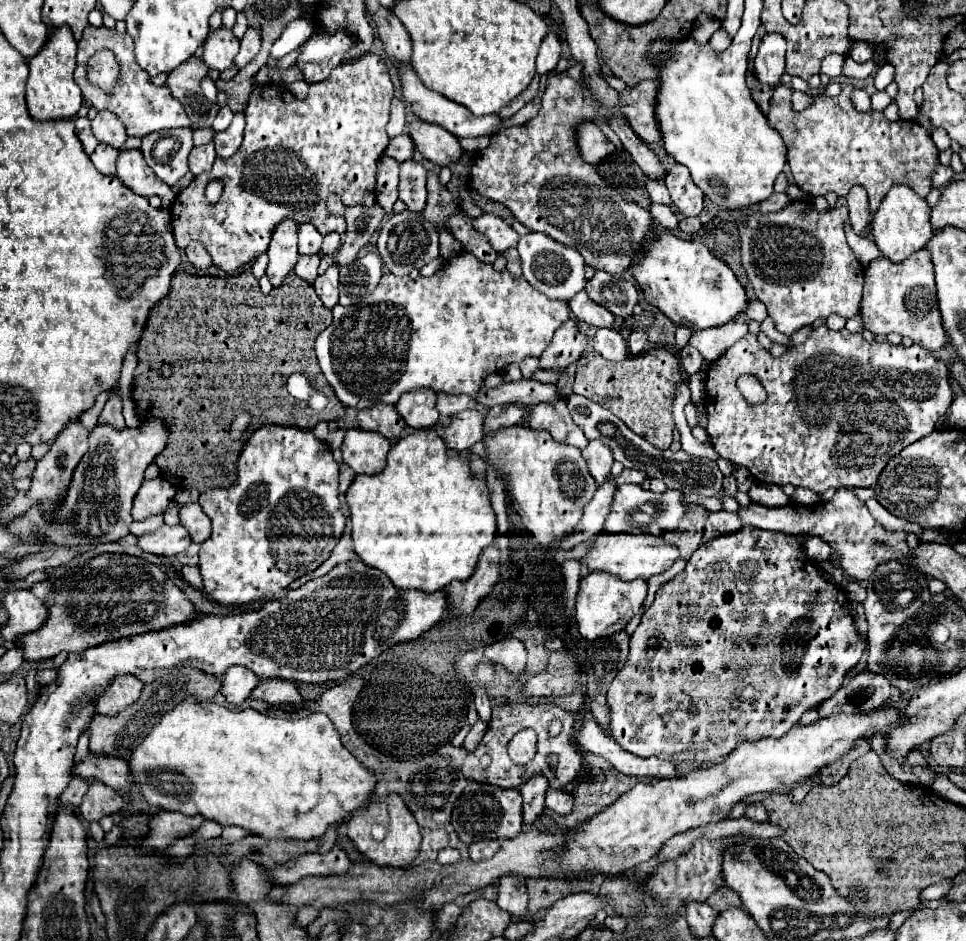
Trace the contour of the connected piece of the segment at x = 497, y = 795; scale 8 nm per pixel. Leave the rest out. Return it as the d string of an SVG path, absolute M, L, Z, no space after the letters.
M472 784L462 792L458 804L452 812L452 826L458 838L464 844L472 844L480 838L498 838L498 840L512 840L516 838L522 828L522 794L512 788L496 788L492 784Z

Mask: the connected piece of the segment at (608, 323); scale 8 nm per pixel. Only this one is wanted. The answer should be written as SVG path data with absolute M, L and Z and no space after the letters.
M584 290L578 292L578 294L572 298L572 302L568 302L568 306L572 308L572 314L574 314L578 320L582 320L582 322L586 322L586 324L590 324L590 326L594 326L594 328L614 328L616 318L612 316L612 312L608 312L608 310L602 308L600 304L590 302Z

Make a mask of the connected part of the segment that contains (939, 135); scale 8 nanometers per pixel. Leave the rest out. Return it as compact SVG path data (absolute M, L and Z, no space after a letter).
M934 128L934 132L932 132L932 136L934 136L934 144L938 146L938 150L940 152L944 152L944 150L948 150L950 148L950 136L946 134L946 130L944 128Z

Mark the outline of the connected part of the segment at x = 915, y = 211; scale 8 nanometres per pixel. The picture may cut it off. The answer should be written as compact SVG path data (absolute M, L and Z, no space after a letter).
M896 184L890 188L890 192L884 196L882 204L878 206L874 220L872 220L872 236L876 246L880 248L882 256L886 256L892 262L902 262L910 254L924 248L926 240L934 234L930 224L930 206L924 198L920 198L912 188L906 184Z

